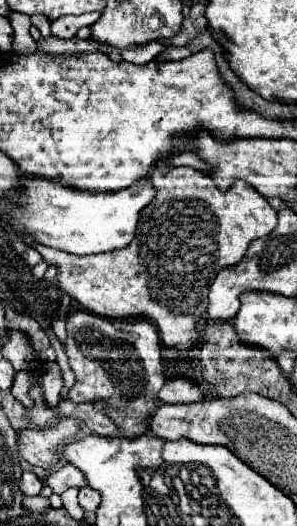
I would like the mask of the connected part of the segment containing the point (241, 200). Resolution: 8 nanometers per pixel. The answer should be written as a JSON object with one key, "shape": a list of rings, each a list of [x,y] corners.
{"shape":[[[155,166],[151,182],[155,182],[157,186],[157,196],[141,212],[137,234],[127,248],[91,256],[75,256],[41,244],[37,246],[37,250],[47,260],[47,264],[53,264],[57,268],[57,286],[89,312],[103,318],[143,316],[157,326],[161,342],[165,346],[189,350],[199,342],[195,324],[207,312],[207,292],[217,276],[217,270],[239,264],[247,254],[249,244],[257,238],[267,236],[277,226],[277,212],[269,206],[263,196],[259,196],[241,180],[237,180],[227,192],[221,192],[213,186],[209,174],[199,172],[195,168],[169,166],[167,174],[163,174],[161,166]]]}

